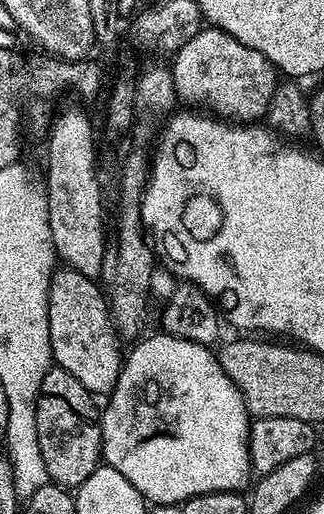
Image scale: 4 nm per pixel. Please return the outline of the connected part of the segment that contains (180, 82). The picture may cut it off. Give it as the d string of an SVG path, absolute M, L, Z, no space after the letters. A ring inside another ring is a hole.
M208 25L179 47L171 59L174 89L183 102L188 102L185 104L207 109L229 121L260 121L267 116L278 72L258 49L250 49L250 45L230 37L230 33Z

